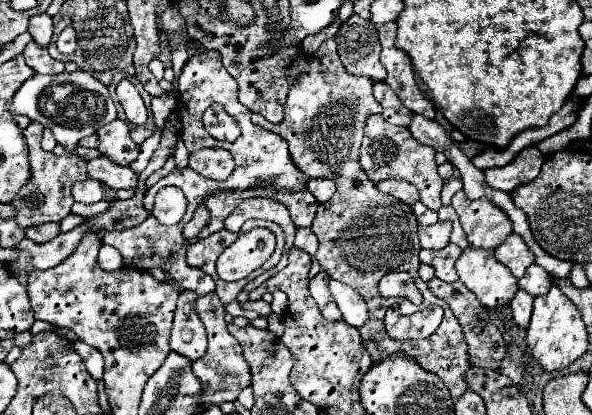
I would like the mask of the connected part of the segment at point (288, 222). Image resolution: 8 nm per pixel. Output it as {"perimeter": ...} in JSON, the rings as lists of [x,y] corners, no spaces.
{"perimeter":[[[268,197],[244,199],[238,205],[238,209],[232,211],[230,217],[226,219],[226,229],[232,231],[232,233],[239,233],[244,221],[248,221],[248,219],[268,219],[268,221],[274,221],[274,223],[278,223],[282,227],[282,231],[286,235],[286,245],[284,245],[282,259],[280,259],[280,263],[274,269],[270,269],[270,271],[264,273],[264,281],[266,281],[268,277],[272,277],[274,273],[278,273],[280,269],[286,267],[286,263],[288,263],[288,249],[294,243],[296,227],[292,225],[292,219],[288,217],[288,209],[282,203],[278,203],[274,199],[268,199]]]}

